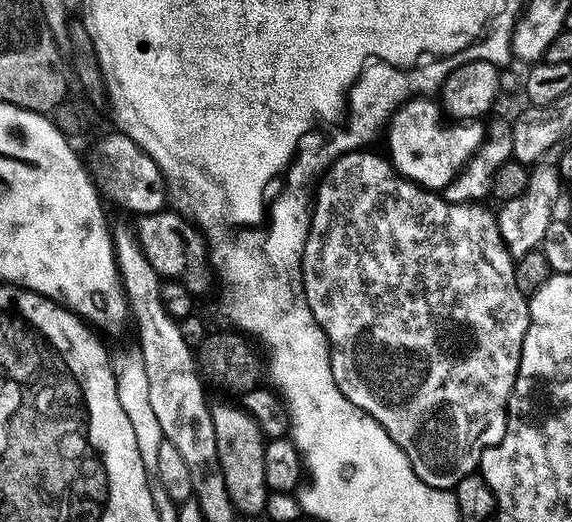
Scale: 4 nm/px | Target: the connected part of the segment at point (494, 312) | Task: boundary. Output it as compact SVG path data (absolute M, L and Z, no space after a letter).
M369 149L353 150L350 154L341 154L326 167L317 179L318 191L312 199L310 231L306 237L306 247L302 253L302 292L304 305L326 333L330 344L330 363L332 376L344 392L344 396L356 408L368 412L382 425L384 432L396 440L396 444L408 456L416 476L437 490L453 490L464 480L464 476L479 469L482 454L492 448L504 436L506 431L506 409L516 376L520 368L520 356L524 348L524 336L530 327L530 303L527 295L516 288L514 275L515 259L506 250L500 236L500 228L495 213L485 210L482 204L450 203L441 193L424 190L414 182L402 177L393 166L389 157L369 154Z

